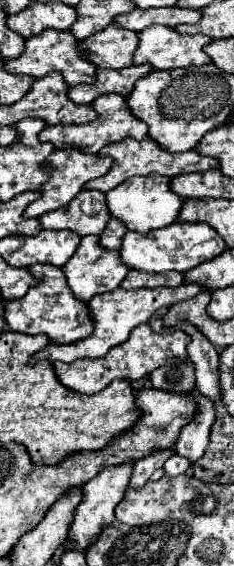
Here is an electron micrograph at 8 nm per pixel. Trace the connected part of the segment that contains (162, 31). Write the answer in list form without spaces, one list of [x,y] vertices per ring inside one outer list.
[[[149,26],[137,34],[139,46],[133,64],[151,64],[155,70],[173,70],[209,64],[203,46],[211,40],[203,34],[181,36],[169,26]]]

